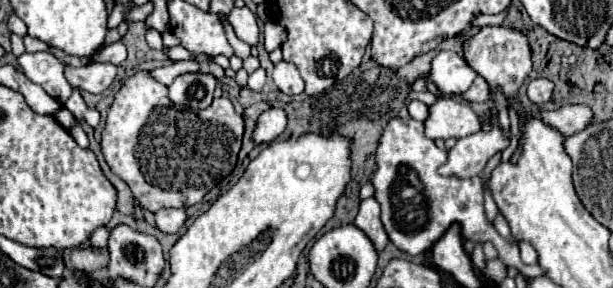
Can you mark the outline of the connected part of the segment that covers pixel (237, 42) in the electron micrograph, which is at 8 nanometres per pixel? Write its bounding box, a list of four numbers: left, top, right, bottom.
[220,16,250,58]

